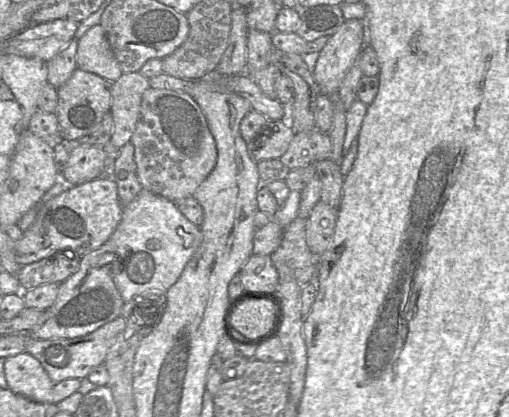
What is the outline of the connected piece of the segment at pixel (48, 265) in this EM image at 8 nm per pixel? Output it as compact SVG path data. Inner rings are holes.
M57 253L21 267L17 279L22 291L43 284L60 284L76 273L80 266L80 257L70 253Z

